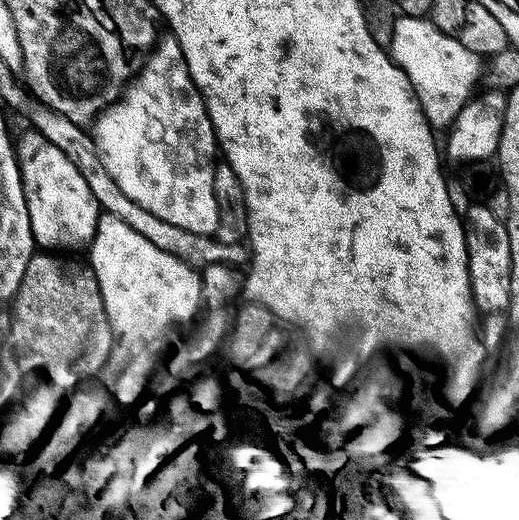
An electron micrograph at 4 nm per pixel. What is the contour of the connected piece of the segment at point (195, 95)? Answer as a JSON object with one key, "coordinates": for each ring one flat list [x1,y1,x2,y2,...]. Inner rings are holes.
{"coordinates":[[144,64,140,73,128,83,123,98,119,98,113,106,108,106,96,117,94,129,96,150,106,172,130,200,158,219,189,232,211,236,217,233,219,208,214,196,214,174,218,163,216,130,212,127,204,98,198,92,188,70,182,82,182,76,154,78,150,74,150,64]]}

